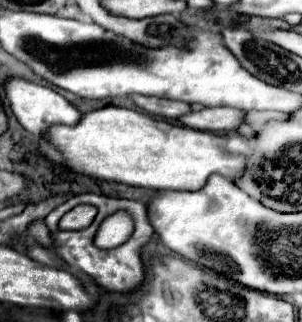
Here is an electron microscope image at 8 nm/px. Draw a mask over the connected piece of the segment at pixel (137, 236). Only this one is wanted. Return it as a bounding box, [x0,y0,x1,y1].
[45,193,153,293]

